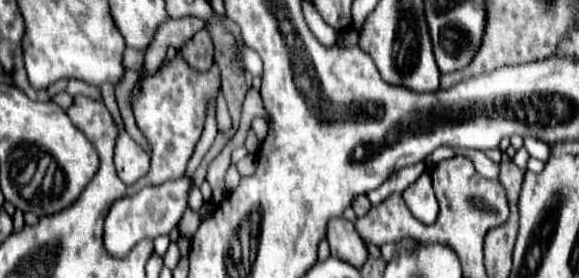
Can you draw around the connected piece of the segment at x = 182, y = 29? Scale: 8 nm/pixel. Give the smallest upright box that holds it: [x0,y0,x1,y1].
[144,17,204,73]

